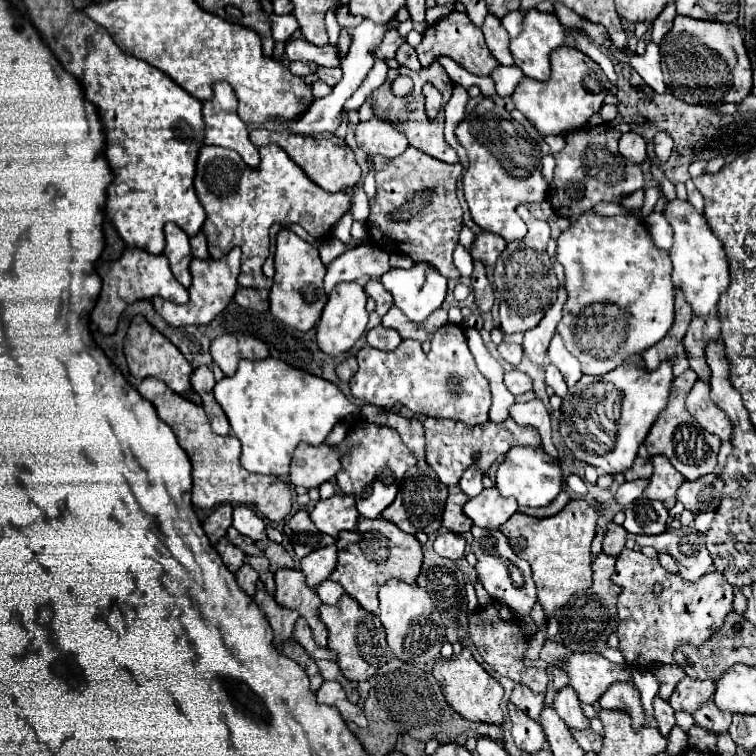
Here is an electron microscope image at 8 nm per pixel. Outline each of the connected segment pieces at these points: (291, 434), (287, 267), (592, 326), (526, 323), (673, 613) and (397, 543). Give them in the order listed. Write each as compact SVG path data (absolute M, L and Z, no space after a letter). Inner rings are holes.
M274 357L262 361L242 359L232 377L216 383L214 397L226 413L234 437L242 443L240 461L244 469L276 477L288 475L288 463L298 443L320 445L334 423L360 411L334 383Z
M280 229L276 235L276 255L274 255L274 283L270 289L270 313L284 325L308 331L320 319L320 313L326 305L326 293L322 287L322 279L326 275L326 267L318 257L318 247L302 241L294 231Z
M586 211L576 217L566 231L558 237L556 259L566 273L566 305L558 333L566 349L582 363L582 373L604 375L618 367L630 353L642 353L658 343L674 321L674 285L670 279L672 263L668 253L656 249L650 241L646 225L634 217L600 217Z
M518 205L518 215L528 225L528 233L520 241L506 245L494 267L494 287L500 295L500 329L504 333L528 331L540 323L552 297L558 293L558 281L552 269L552 261L546 253L546 243L550 239L550 225L542 219L534 219L526 205ZM528 313L528 315L520 315Z
M624 549L616 557L614 581L616 581L616 585L622 587L622 593L620 593L618 605L616 605L618 617L620 617L620 625L618 625L620 645L618 645L618 649L622 651L626 663L636 669L648 669L654 663L672 665L674 663L674 649L678 645L692 645L692 647L702 645L714 631L718 631L718 627L722 627L724 617L732 611L732 599L734 599L732 585L726 581L726 577L722 577L722 573L710 571L692 583L692 581L682 579L680 575L668 573L666 569L662 569L658 559L648 559L640 551ZM658 581L662 583L662 591L660 591L660 595L654 595L654 585Z
M378 517L378 519L358 519L356 531L342 531L336 541L338 547L338 565L332 571L330 579L340 583L344 591L356 599L366 611L378 613L378 589L388 579L400 579L404 583L414 583L420 565L422 549L414 535L404 533L398 525Z

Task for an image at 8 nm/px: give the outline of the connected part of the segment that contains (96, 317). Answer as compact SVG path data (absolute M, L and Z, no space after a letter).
M126 247L118 261L98 263L96 271L102 279L102 291L90 313L90 321L98 327L100 333L106 333L106 335L112 335L116 331L122 311L134 301L152 299L152 297L162 297L162 299L174 301L174 303L188 301L188 291L174 279L174 275L170 273L170 267L168 267L168 259L164 255L152 255L138 247Z

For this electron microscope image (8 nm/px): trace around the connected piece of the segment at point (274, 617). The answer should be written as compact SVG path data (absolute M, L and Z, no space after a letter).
M258 589L256 595L254 595L254 601L256 601L256 605L260 607L260 611L268 617L268 621L270 621L273 629L274 647L280 649L280 646L292 637L294 623L296 623L296 619L298 619L298 611L280 607L266 589Z

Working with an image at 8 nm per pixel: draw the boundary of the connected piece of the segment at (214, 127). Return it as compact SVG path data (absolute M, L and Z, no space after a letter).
M214 83L212 97L204 101L202 117L206 125L204 145L228 147L240 153L240 157L250 167L258 167L258 149L248 139L246 123L236 113L236 97L228 83Z

